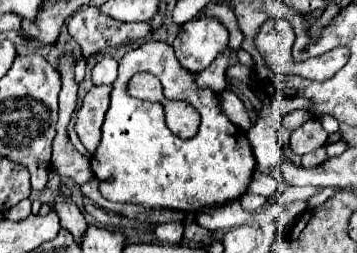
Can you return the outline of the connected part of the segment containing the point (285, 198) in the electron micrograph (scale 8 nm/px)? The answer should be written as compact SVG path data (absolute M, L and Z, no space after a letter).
M287 187L285 193L281 195L279 203L281 203L281 207L285 207L287 203L291 203L295 199L309 199L311 195L315 195L319 191L321 191L319 187Z

